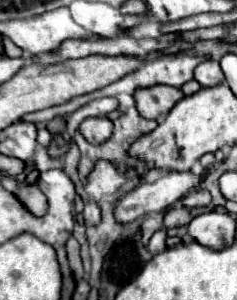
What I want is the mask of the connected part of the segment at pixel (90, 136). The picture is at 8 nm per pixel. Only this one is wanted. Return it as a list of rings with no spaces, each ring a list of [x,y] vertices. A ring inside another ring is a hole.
[[[90,117],[80,123],[80,133],[92,145],[108,141],[112,135],[112,121],[108,117]]]

